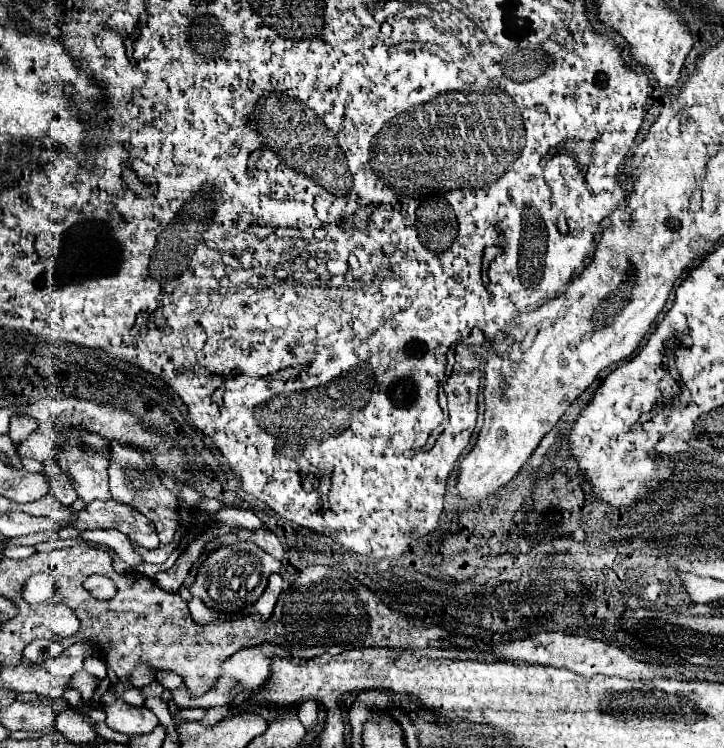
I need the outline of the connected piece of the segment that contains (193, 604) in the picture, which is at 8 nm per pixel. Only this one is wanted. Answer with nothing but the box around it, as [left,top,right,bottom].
[188,597,219,625]

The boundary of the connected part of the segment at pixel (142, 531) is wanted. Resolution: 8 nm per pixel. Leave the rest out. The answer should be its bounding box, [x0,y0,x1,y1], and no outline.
[58,501,160,549]

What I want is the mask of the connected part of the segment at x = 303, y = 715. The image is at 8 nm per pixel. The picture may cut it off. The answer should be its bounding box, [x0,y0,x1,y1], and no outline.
[298,699,320,731]

